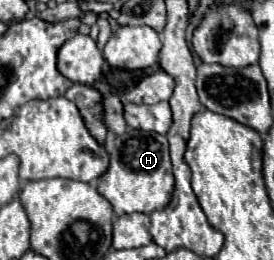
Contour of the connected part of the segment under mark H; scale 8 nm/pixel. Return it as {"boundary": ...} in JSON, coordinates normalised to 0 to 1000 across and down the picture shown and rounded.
{"boundary":[[[464,492],[456,515],[420,523],[398,562],[398,654],[361,685],[361,746],[391,762],[427,831],[449,823],[551,823],[558,808],[595,808],[617,785],[631,746],[639,685],[617,615],[617,554],[609,531],[573,508],[522,508],[493,492]]]}

